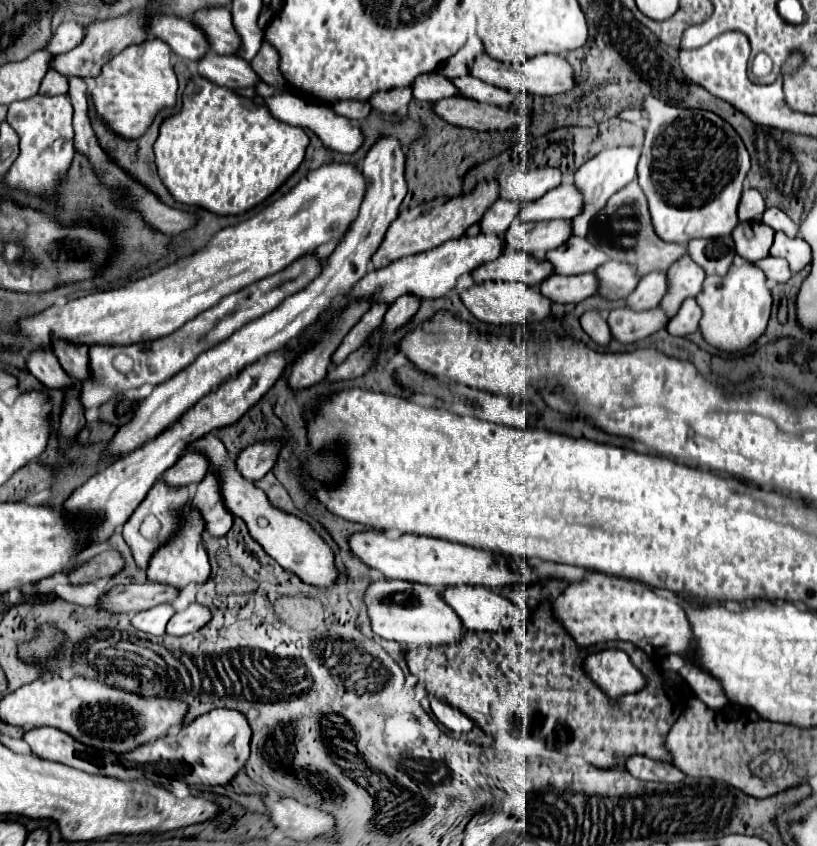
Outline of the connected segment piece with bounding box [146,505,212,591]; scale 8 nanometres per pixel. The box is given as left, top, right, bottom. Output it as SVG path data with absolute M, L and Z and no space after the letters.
M186 505L186 509L184 509L184 515L186 515L186 523L184 523L184 527L166 543L166 545L162 545L156 553L154 553L154 557L152 557L152 561L150 561L150 565L148 565L148 569L146 569L146 575L148 575L148 579L150 581L154 581L154 583L162 583L162 585L172 585L174 589L184 589L184 587L188 587L190 583L196 583L196 585L202 585L202 583L206 583L208 579L210 579L210 561L208 561L208 555L206 555L206 551L204 551L204 547L202 547L202 531L204 531L204 523L202 523L202 517L196 513L196 511L192 511L190 509L190 505Z

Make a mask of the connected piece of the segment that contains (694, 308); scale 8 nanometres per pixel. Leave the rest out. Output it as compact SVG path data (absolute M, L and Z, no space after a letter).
M694 297L686 299L682 303L682 307L678 309L678 313L668 321L666 329L670 335L690 335L698 329L698 323L700 323L700 317L702 317L702 309L700 305L696 303Z

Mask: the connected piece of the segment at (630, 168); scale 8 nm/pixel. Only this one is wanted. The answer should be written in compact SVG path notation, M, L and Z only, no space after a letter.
M618 145L612 149L604 149L600 151L596 157L592 157L590 161L586 161L576 173L574 173L574 183L576 187L584 193L584 213L580 213L578 217L572 219L572 235L586 235L590 219L606 205L606 201L610 199L610 195L614 195L616 191L620 191L624 185L632 183L636 179L636 165L640 159L640 147L634 145Z

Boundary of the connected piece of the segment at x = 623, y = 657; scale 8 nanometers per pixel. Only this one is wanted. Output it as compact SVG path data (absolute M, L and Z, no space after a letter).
M618 649L592 653L582 665L588 677L608 695L610 701L618 701L620 697L636 693L646 685L646 677L632 665L630 657Z

